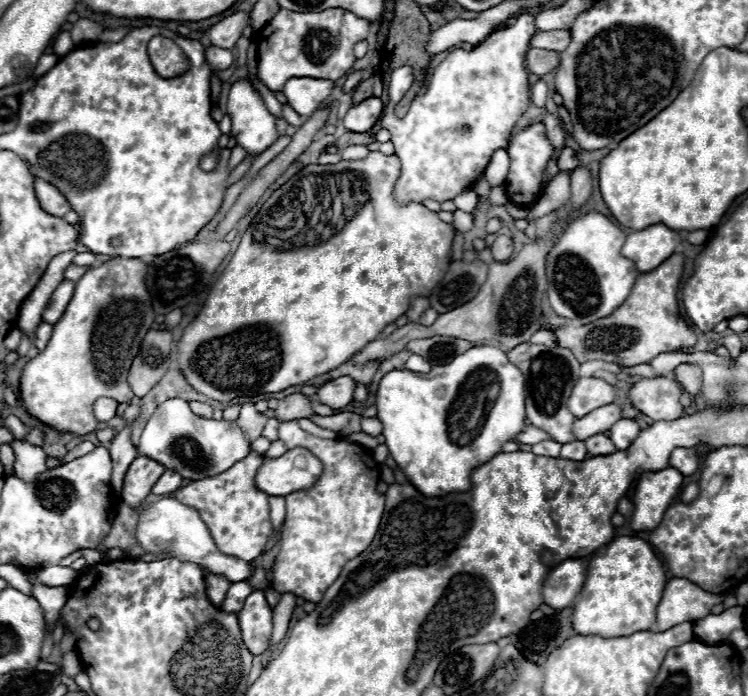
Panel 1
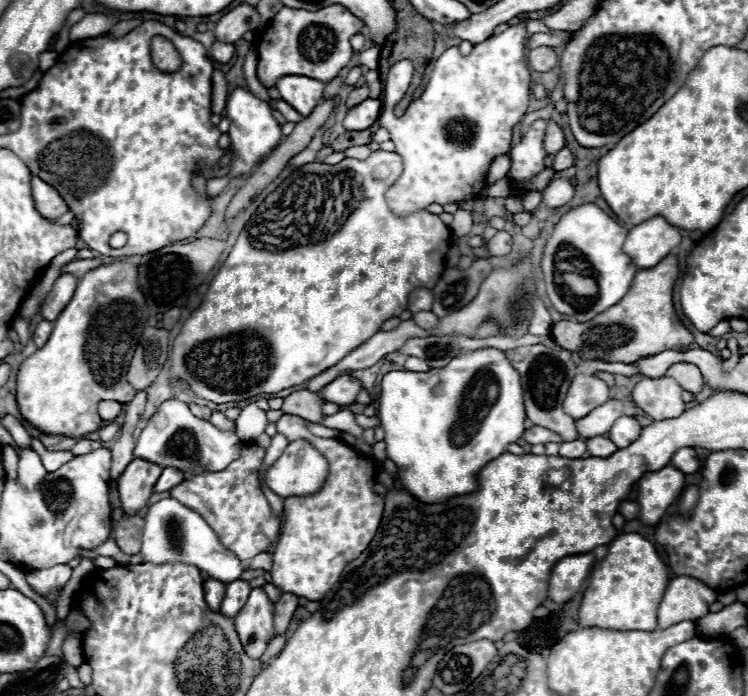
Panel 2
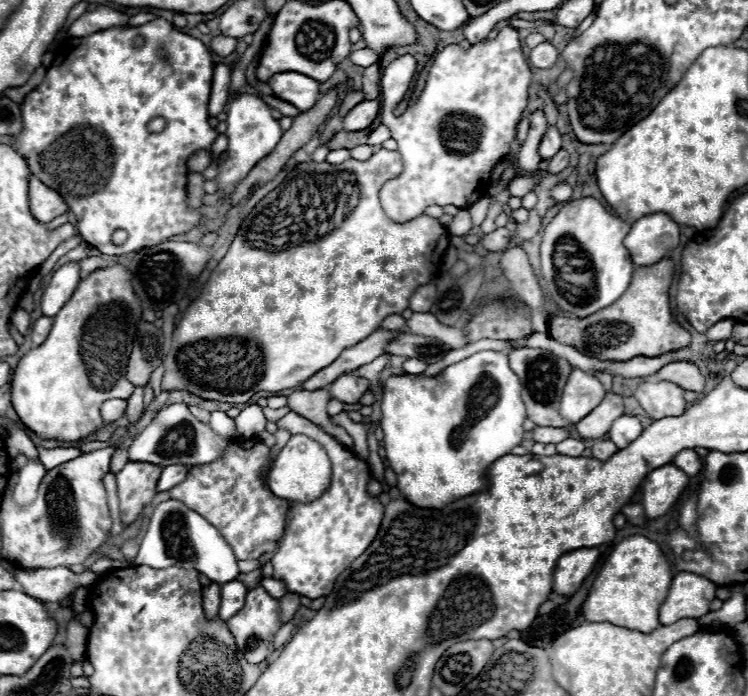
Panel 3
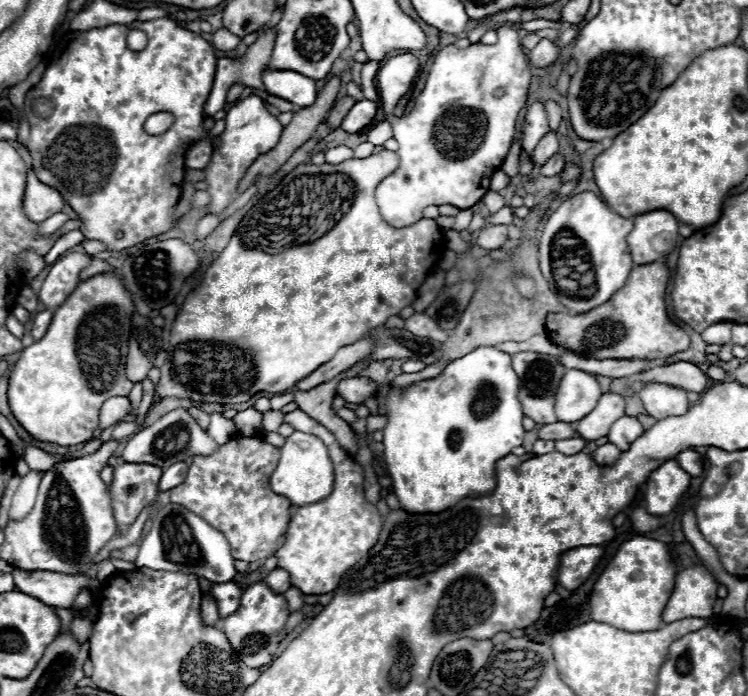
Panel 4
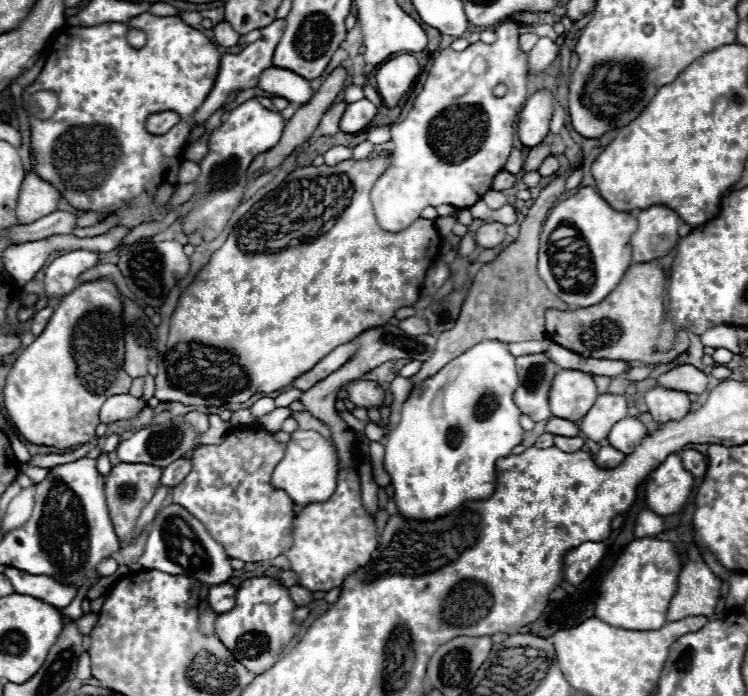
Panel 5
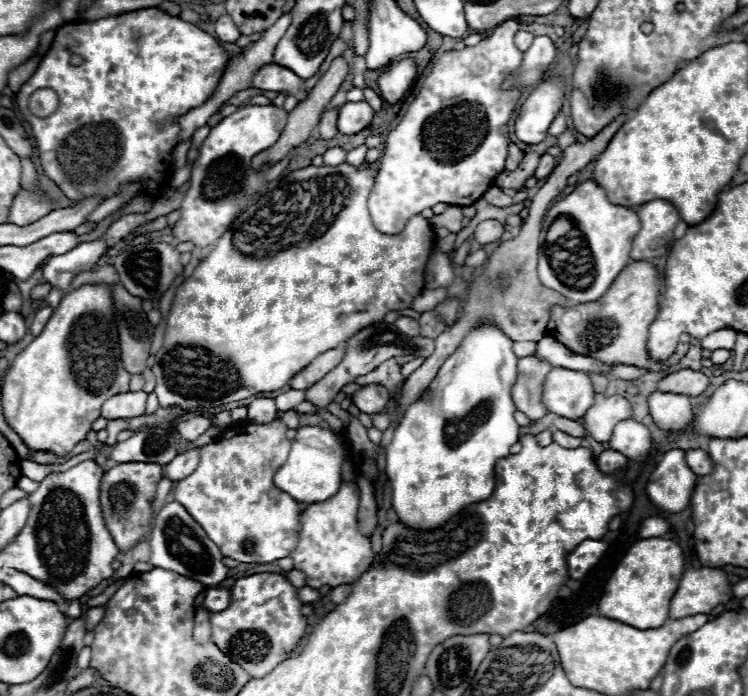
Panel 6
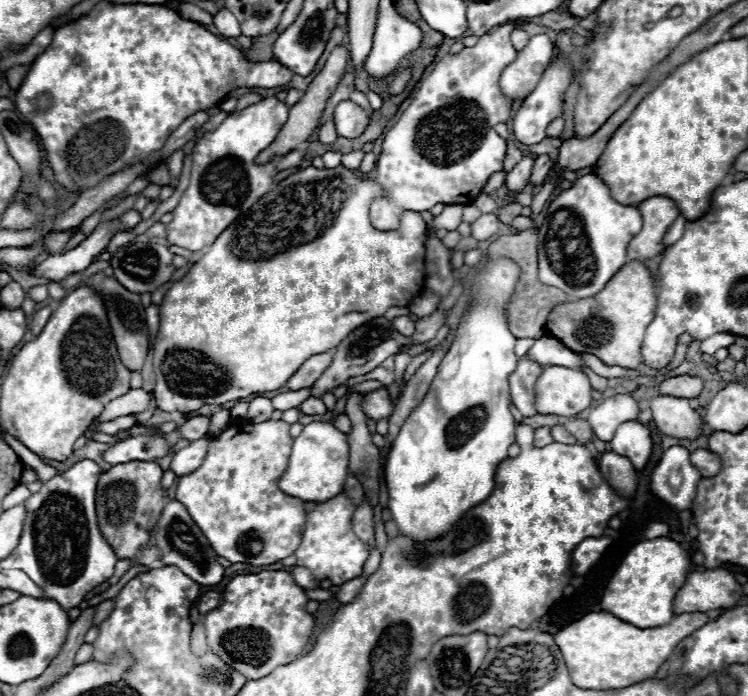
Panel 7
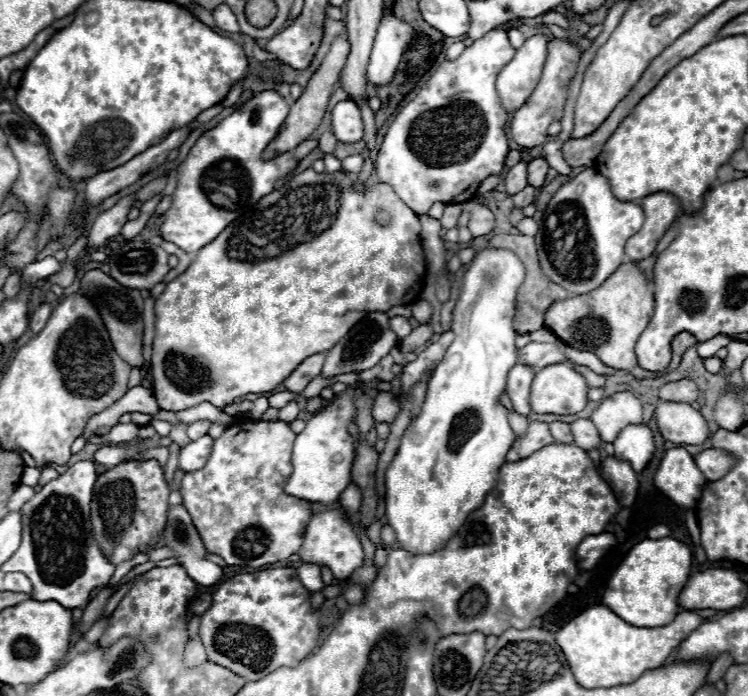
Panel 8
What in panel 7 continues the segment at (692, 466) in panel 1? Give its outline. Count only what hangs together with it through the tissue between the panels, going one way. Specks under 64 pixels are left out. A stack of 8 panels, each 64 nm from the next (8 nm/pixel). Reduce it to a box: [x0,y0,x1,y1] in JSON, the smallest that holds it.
[690,450,720,476]

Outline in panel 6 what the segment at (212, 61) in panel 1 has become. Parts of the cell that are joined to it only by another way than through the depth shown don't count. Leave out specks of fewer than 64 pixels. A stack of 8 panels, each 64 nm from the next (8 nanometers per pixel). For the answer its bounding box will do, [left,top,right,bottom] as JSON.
[216,14,240,42]

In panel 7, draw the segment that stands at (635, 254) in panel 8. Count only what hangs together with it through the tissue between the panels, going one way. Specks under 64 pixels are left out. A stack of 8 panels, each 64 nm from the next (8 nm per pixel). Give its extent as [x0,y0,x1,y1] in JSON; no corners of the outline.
[628,196,680,260]

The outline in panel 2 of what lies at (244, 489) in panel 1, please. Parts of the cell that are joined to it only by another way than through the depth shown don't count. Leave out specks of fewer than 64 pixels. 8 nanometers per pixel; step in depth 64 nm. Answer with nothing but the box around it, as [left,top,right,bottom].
[170,444,280,560]

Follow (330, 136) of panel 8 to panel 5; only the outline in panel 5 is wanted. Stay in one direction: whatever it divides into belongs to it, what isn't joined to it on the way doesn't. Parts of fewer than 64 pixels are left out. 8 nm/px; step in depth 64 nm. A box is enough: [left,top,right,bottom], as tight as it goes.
[320,102,348,136]

